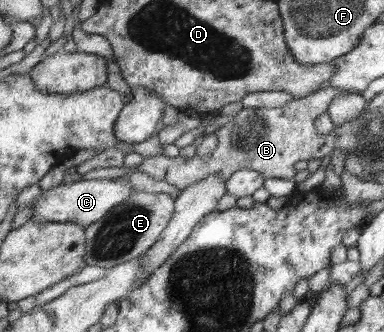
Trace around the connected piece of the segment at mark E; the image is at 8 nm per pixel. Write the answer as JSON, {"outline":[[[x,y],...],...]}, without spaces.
{"outline":[[[134,192],[129,200],[115,207],[103,220],[87,227],[87,255],[90,265],[111,269],[137,259],[158,242],[174,217],[175,198],[169,194]]]}

